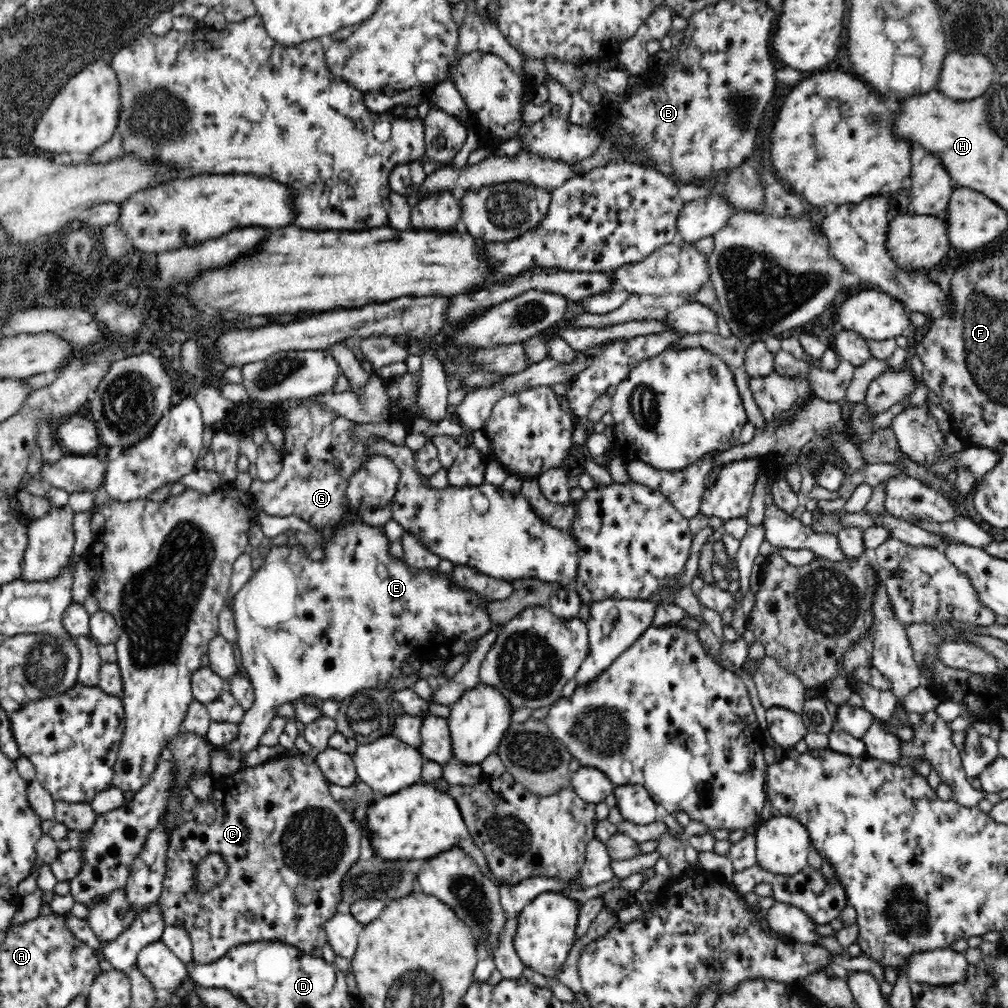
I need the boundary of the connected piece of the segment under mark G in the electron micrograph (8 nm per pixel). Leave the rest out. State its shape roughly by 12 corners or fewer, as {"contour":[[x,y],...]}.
{"contour":[[317,402],[283,422],[282,472],[253,478],[254,505],[313,530],[348,507],[367,442]]}

